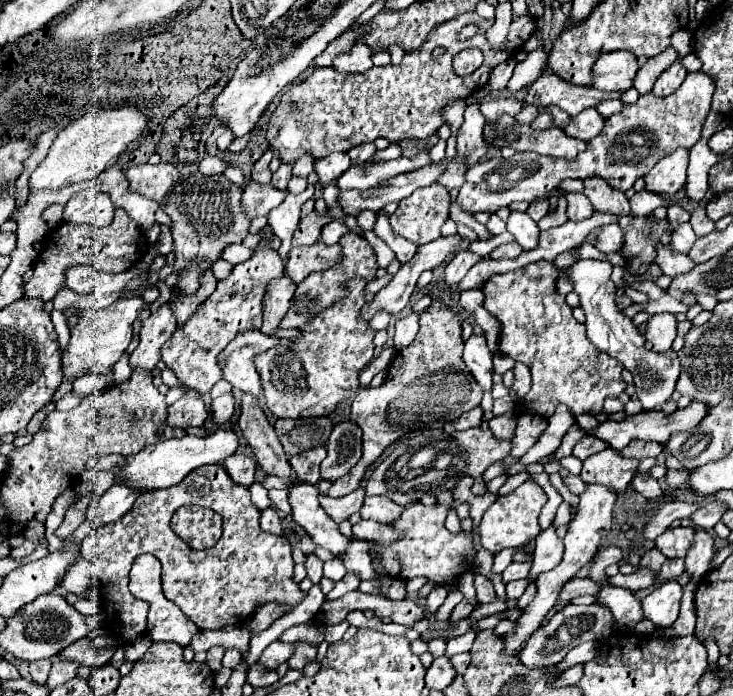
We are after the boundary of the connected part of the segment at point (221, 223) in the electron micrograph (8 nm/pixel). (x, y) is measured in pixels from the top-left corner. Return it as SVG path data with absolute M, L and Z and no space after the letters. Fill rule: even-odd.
M195 172L189 178L183 178L161 204L173 220L173 252L177 254L175 270L187 270L187 274L183 274L177 284L183 294L193 294L199 288L199 274L211 268L211 264L221 256L225 246L241 242L247 236L251 220L245 218L239 208L241 194L243 190L231 184L223 174L203 176ZM203 260L205 264L199 266L199 262Z

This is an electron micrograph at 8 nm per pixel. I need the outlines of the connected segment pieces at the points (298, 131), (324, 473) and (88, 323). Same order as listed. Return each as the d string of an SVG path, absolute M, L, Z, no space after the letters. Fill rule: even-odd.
M467 12L431 30L421 50L405 54L401 66L373 66L365 74L341 74L335 68L317 68L307 80L291 86L281 96L267 128L269 148L275 150L283 164L293 164L305 154L319 160L333 152L349 152L353 146L373 142L375 138L399 142L403 138L427 138L435 134L445 124L439 116L441 108L453 98L469 96L483 88L489 70L509 58L509 54L495 52L487 44L485 30L491 26L493 20L481 18L477 12ZM469 24L475 24L479 32L461 42L459 32ZM435 46L447 50L439 60L431 56ZM463 48L479 48L485 56L483 64L469 76L457 76L451 68L451 56Z
M345 420L333 426L327 440L327 458L321 462L321 478L335 482L345 476L361 458L361 428Z
M119 298L105 310L85 310L83 318L71 326L71 342L61 358L65 380L81 374L81 370L89 370L93 374L109 370L121 358L133 338L131 324L147 308L149 304L143 298Z

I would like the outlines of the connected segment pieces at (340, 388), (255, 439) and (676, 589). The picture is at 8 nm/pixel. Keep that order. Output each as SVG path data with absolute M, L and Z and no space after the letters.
M353 278L347 282L349 296L331 308L321 310L305 324L303 338L283 338L277 346L255 358L255 366L263 380L267 408L275 418L297 420L301 416L329 416L337 404L349 400L359 390L359 370L373 358L375 330L359 320L359 310L373 294L365 292L367 280Z
M245 394L241 398L241 418L239 428L243 430L245 440L253 448L259 468L269 476L291 476L289 460L283 452L281 442L273 426L269 424L257 398Z
M669 580L659 584L651 594L647 594L641 602L643 616L651 620L657 628L667 628L677 620L681 606L683 588L677 580Z

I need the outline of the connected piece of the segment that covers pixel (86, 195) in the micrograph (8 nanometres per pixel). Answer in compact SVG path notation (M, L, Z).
M93 188L77 192L67 204L63 218L67 222L79 222L79 224L91 224L95 228L109 226L113 222L113 202L107 194L101 194Z

